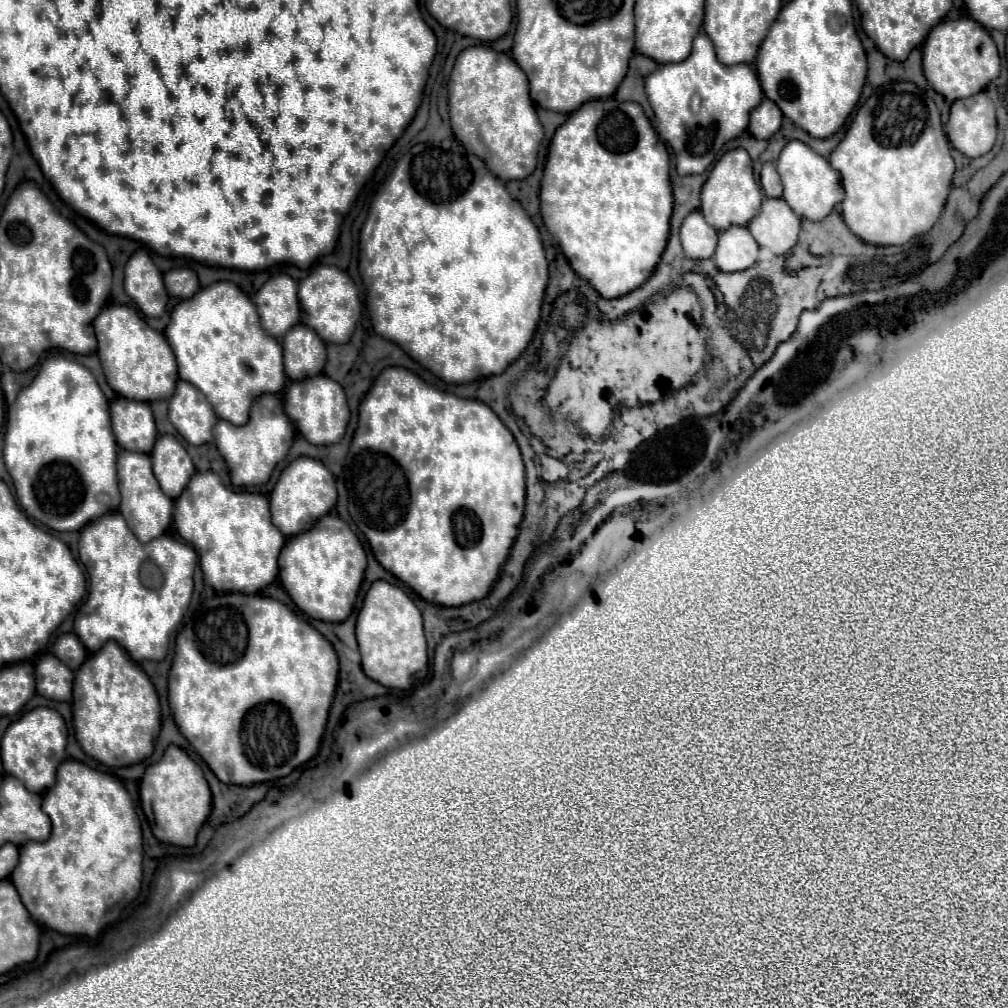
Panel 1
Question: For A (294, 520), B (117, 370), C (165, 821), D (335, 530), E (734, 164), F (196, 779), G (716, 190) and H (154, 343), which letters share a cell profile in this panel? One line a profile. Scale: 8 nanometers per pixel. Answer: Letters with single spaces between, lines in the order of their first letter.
A
B H
C F
D
E G

